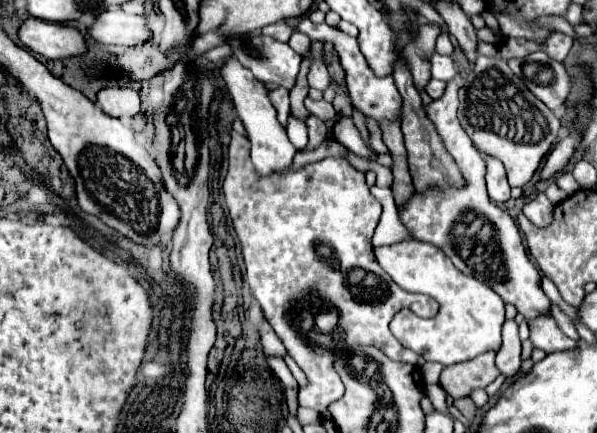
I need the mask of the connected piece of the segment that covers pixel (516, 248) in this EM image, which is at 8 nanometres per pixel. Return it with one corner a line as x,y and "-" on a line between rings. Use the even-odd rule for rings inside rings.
458,75
456,79
448,82
448,89
440,99
424,105
424,111
428,113
428,119
434,123
438,135
442,137
446,151
456,161
464,177
464,185
446,189
436,185
430,187
426,193
416,193
398,209
398,215
412,239
426,241
442,249
458,271
462,271
464,275
474,275
478,281
492,287
504,303
512,303
516,311
530,323
532,319
550,313
550,301
540,287
540,271
526,257
526,249
522,245
522,235
516,221
488,199
484,183
486,161
458,123
458,91
464,83
-
486,223
492,227
490,239
482,239
480,235

